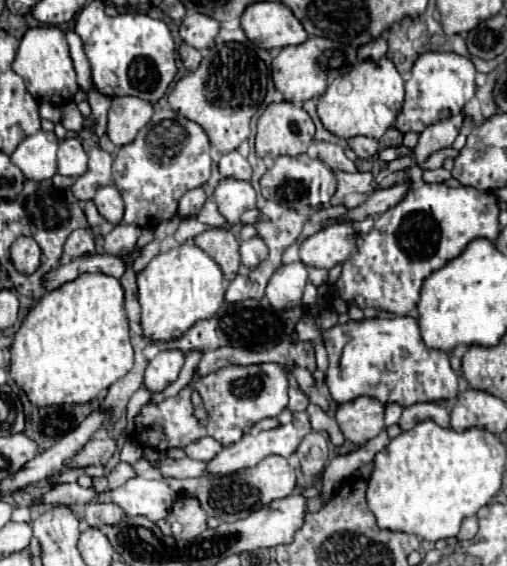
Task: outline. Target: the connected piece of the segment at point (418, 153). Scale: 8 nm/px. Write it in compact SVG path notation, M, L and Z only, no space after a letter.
M454 115L454 117L448 117L444 121L438 121L430 127L426 127L422 133L420 133L420 141L418 145L414 147L414 159L416 163L424 161L428 155L432 155L434 151L440 151L444 147L452 147L454 139L458 137L460 133L460 127L464 123L464 115Z

